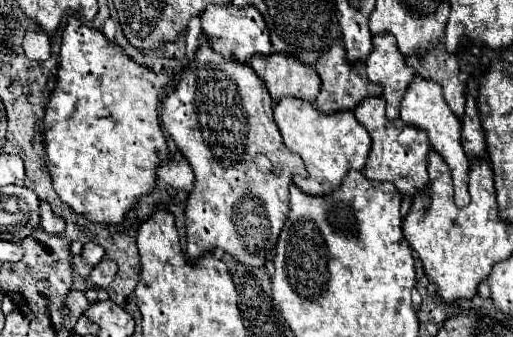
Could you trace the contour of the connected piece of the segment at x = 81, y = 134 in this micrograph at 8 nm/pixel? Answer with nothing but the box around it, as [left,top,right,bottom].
[44,16,172,224]

